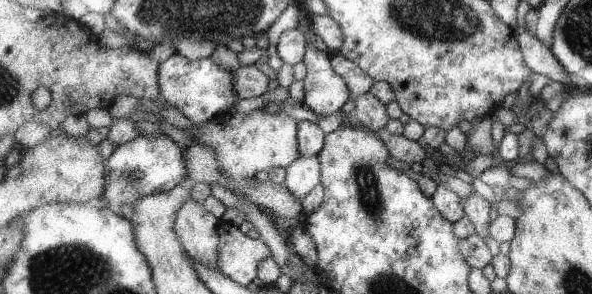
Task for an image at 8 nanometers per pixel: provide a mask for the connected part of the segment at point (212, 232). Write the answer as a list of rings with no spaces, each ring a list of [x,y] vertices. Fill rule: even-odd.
[[[193,199],[179,210],[175,222],[176,232],[191,258],[196,263],[205,264],[217,271],[221,271],[219,267],[220,222],[220,218],[216,218]]]

